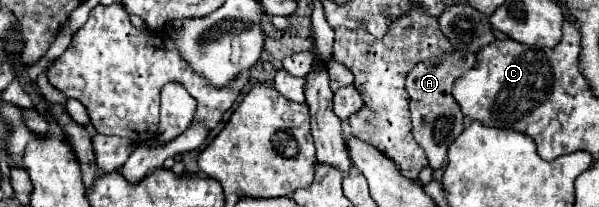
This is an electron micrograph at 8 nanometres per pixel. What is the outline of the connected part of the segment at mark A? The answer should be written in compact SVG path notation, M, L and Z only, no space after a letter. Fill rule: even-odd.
M456 49L452 55L442 55L434 59L426 59L424 63L418 63L406 77L406 91L410 95L410 115L412 115L412 135L416 143L424 149L430 167L436 171L446 161L448 145L462 133L464 129L464 115L458 107L458 103L452 97L454 81L464 75L468 69L472 69L476 63L474 53Z

